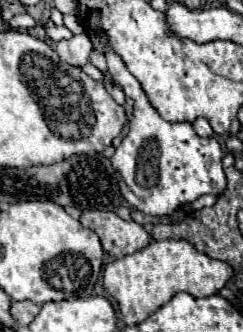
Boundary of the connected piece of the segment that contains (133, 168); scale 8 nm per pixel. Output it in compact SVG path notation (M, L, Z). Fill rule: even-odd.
M103 33L91 35L93 47L103 51L109 73L123 87L125 95L135 99L133 119L129 121L129 133L117 147L111 157L113 169L121 175L127 189L123 189L123 197L133 209L139 209L147 215L165 217L177 211L181 205L193 203L201 195L221 195L227 187L227 177L221 167L223 151L221 145L213 137L199 137L191 123L169 123L165 121L149 103L147 93L139 85L139 81L127 71L125 63L117 53L109 47Z

